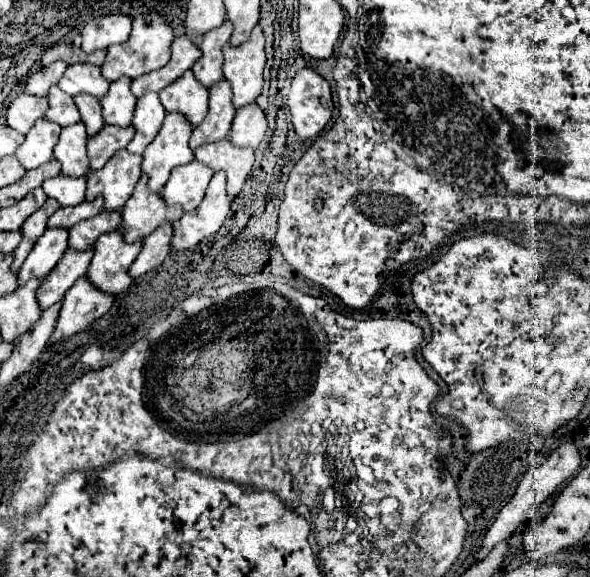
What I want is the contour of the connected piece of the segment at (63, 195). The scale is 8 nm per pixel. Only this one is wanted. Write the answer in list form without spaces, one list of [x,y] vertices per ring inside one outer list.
[[[56,176],[52,180],[44,180],[42,184],[48,198],[58,200],[60,206],[76,206],[84,202],[86,194],[86,178],[68,178],[68,176]]]

